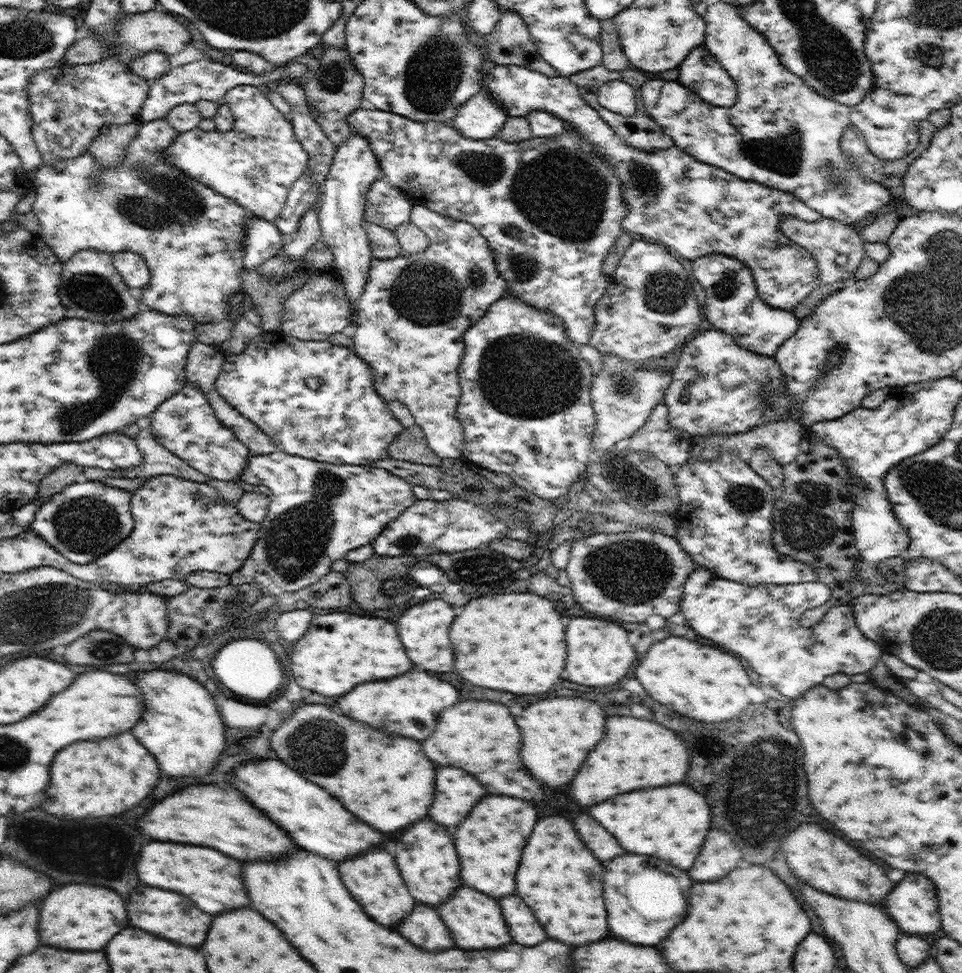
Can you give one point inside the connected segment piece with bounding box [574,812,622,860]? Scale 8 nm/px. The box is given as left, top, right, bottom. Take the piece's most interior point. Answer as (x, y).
(603, 845)

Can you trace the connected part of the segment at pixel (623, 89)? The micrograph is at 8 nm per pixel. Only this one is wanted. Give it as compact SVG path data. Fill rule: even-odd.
M610 80L599 87L596 101L599 105L623 116L636 114L634 89L623 80Z

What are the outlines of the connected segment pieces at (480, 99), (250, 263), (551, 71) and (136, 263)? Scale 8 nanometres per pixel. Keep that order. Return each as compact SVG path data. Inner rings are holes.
M480 89L478 94L471 96L458 110L452 126L456 127L465 137L471 139L487 139L494 137L502 130L509 117L508 111L489 93L488 89Z
M252 217L247 220L244 238L244 269L256 269L266 260L283 253L282 232L269 220Z
M513 10L504 11L494 30L485 35L488 56L496 64L518 65L546 76L558 76L558 71L540 55L526 22Z
M129 251L116 252L112 254L112 263L124 279L126 286L135 293L151 279L151 272L146 262L138 254Z

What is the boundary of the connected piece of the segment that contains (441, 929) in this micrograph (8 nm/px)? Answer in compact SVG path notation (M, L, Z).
M416 904L412 914L406 916L398 928L398 932L408 938L414 946L420 946L424 950L446 950L454 948L452 936L448 934L448 928L440 920L436 908Z

